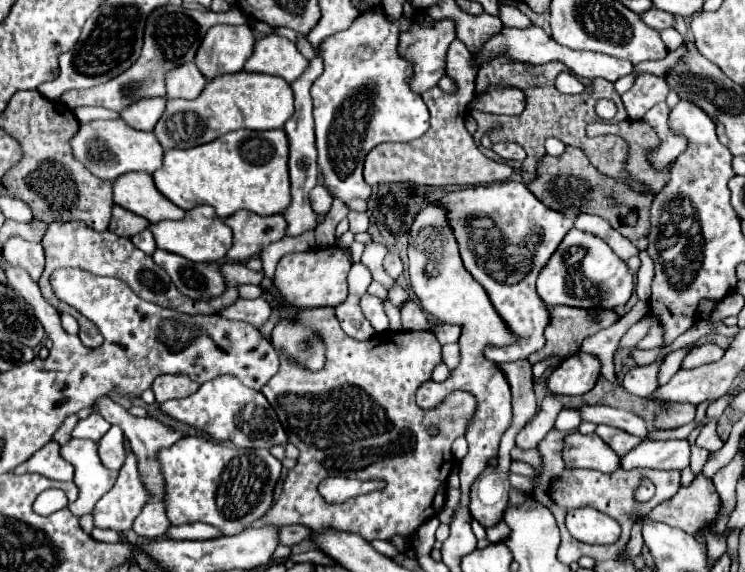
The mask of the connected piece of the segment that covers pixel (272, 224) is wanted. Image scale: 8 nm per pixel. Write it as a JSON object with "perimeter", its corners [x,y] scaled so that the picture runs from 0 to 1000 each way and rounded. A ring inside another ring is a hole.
{"perimeter":[[[319,369],[303,383],[303,393],[314,404],[314,428],[303,449],[322,460],[384,411],[384,383],[379,376],[352,379],[338,369]]]}

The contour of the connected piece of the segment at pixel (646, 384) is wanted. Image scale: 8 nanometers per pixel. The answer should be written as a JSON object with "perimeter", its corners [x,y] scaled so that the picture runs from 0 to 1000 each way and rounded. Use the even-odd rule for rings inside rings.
{"perimeter":[[[886,631],[872,635],[872,638],[864,638],[864,642],[846,645],[846,649],[838,656],[835,673],[838,673],[846,687],[851,687],[851,691],[862,694],[864,701],[870,701],[870,691],[883,677],[883,673],[881,673],[883,642],[886,642]]]}

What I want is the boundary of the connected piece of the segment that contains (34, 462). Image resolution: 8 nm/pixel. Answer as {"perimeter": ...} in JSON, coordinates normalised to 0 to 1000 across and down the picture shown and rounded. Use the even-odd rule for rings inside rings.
{"perimeter":[[[67,771],[51,792],[46,792],[46,799],[40,799],[35,809],[24,813],[24,820],[19,820],[19,827],[21,830],[51,827],[51,830],[59,830],[59,834],[75,837],[75,841],[97,841],[99,816],[83,802],[81,778],[75,771]]]}

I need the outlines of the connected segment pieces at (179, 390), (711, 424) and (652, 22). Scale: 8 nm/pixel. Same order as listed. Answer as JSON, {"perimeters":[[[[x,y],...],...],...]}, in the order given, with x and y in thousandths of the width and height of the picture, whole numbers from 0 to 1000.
{"perimeters":[[[[220,656],[220,659],[212,659],[207,666],[204,680],[207,680],[212,705],[217,705],[223,698],[239,698],[239,694],[258,691],[266,680],[266,670],[252,666],[244,656]]],[[[953,733],[948,743],[945,743],[945,750],[942,750],[942,757],[937,760],[937,767],[934,767],[934,778],[937,781],[945,781],[945,785],[950,785],[950,788],[966,788],[969,785],[969,771],[966,771],[966,764],[961,760],[961,733]]],[[[878,12],[867,23],[862,23],[862,37],[881,54],[889,54],[889,51],[907,44],[907,33],[905,33],[902,23],[894,23],[894,19],[886,19],[886,16],[878,16]]]]}

